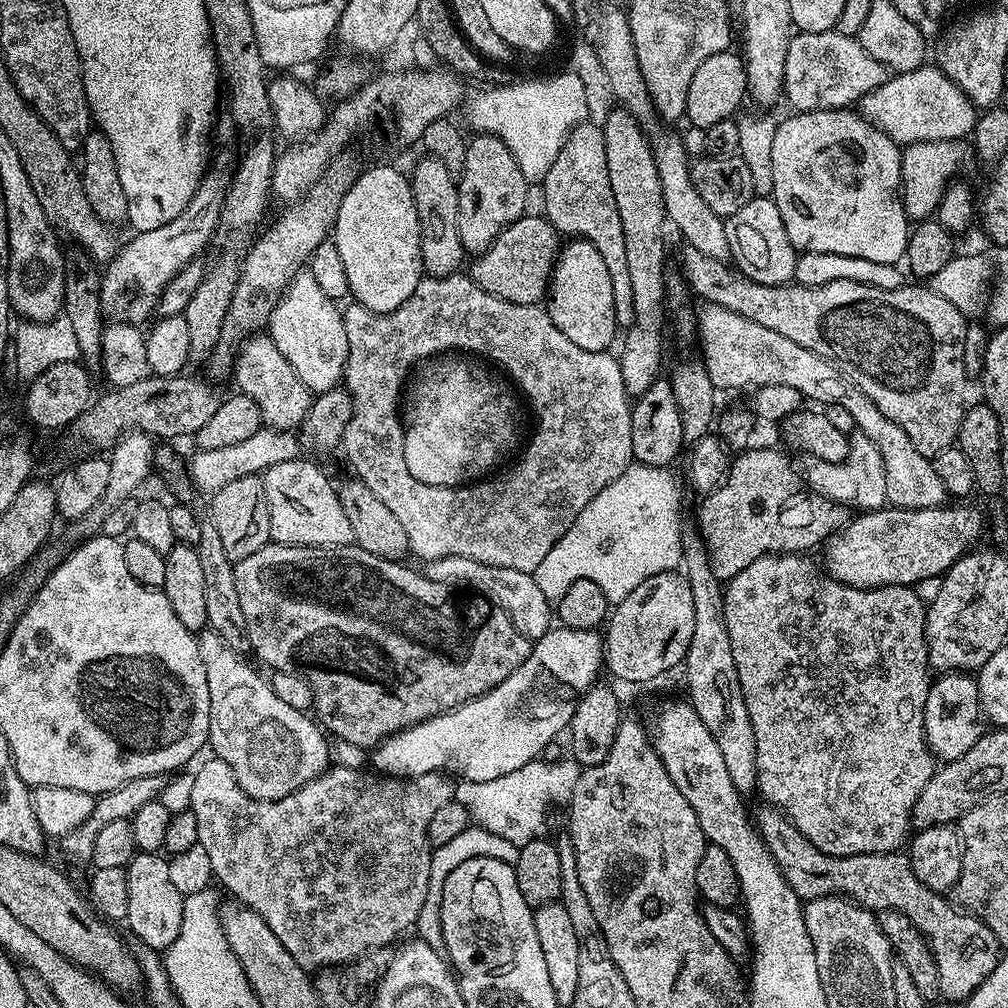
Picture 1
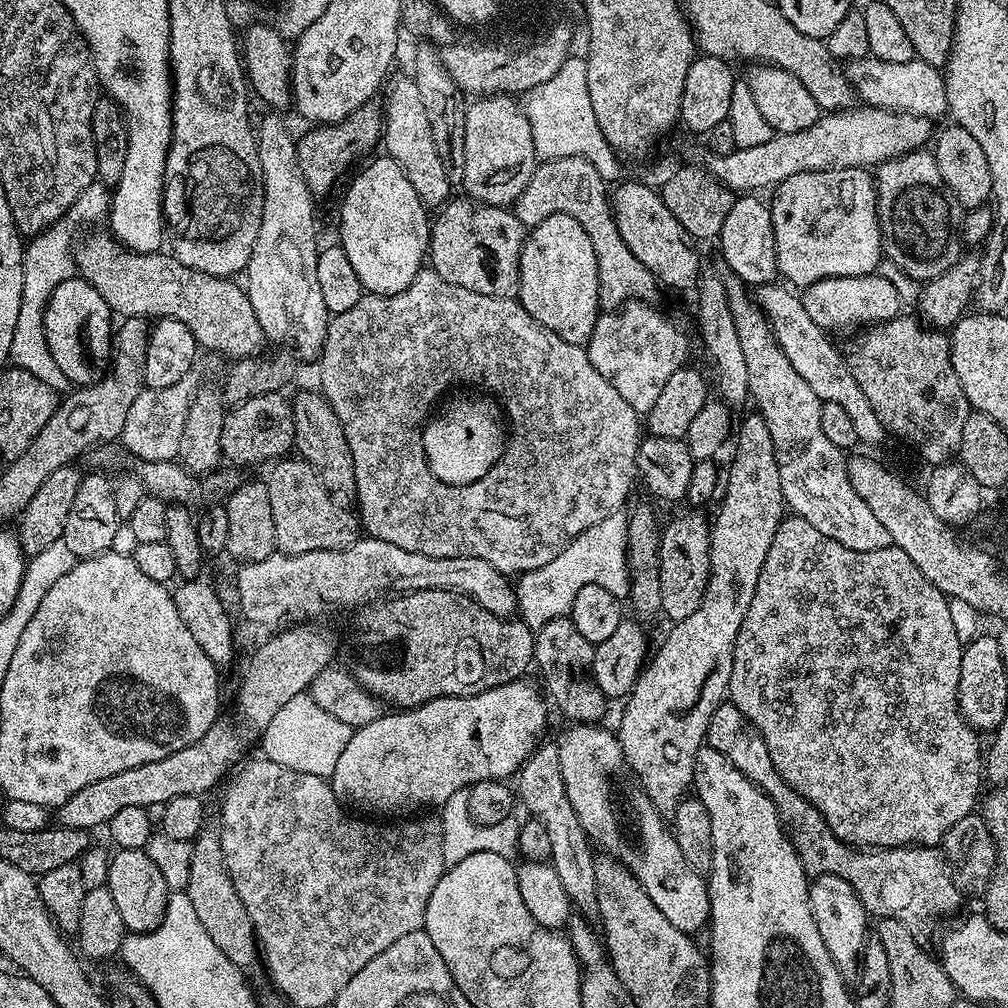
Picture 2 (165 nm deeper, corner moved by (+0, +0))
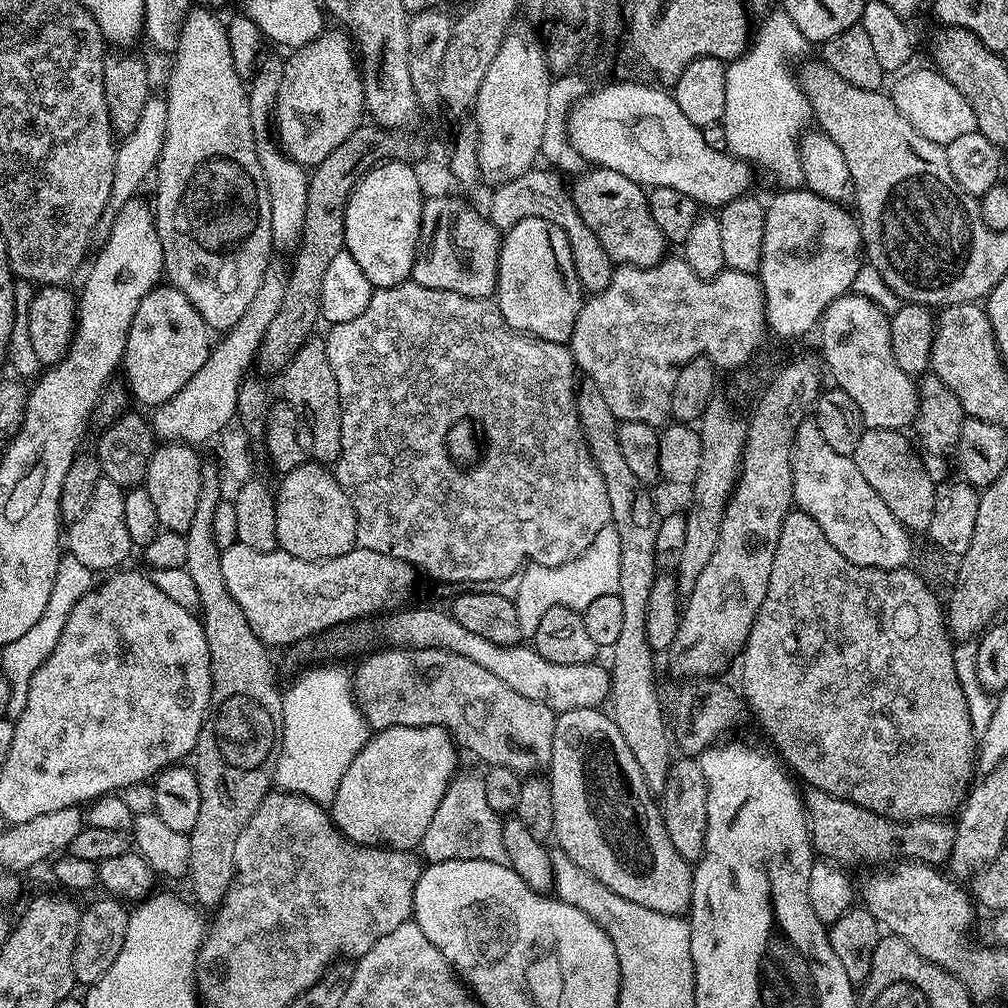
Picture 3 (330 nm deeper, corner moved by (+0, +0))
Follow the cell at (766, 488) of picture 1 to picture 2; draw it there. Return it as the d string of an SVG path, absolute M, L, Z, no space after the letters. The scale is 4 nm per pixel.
M688 510L685 516L676 516L669 524L663 525L660 534L660 585L662 586L662 602L660 603L661 613L666 617L669 616L669 621L675 622L682 618L690 618L690 614L694 614L694 610L698 610L698 606L702 602L702 594L706 590L708 585L708 575L710 574L710 554L712 553L712 534L710 531L710 520L709 517L704 517L700 510Z

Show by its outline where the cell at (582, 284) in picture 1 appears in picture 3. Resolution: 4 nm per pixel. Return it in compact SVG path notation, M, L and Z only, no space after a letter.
M522 218L503 233L498 258L494 303L504 321L517 332L527 332L546 342L568 344L582 303L582 289L574 270L570 242L554 222Z

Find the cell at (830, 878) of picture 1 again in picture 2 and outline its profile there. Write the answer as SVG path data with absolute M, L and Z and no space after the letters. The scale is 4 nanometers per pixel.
M730 702L722 703L714 710L714 718L710 718L710 726L706 737L707 747L718 750L726 762L730 762L754 786L758 786L774 802L780 815L780 825L788 837L798 858L802 862L809 877L837 876L842 882L850 882L854 894L864 903L864 909L876 918L889 916L902 922L908 928L920 930L923 924L931 922L935 916L955 917L960 908L962 894L958 886L954 886L952 876L944 857L932 846L909 846L907 848L874 848L865 850L853 848L842 842L826 826L826 818L818 814L818 810L774 766L774 758L770 758L770 750L766 750L766 742L762 734Z

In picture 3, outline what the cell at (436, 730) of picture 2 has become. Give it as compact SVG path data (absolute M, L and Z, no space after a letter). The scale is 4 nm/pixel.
M394 726L369 735L346 774L342 774L342 782L332 799L330 815L336 829L356 844L383 846L399 852L419 849L434 818L434 810L438 810L438 802L442 802L449 782L457 775L456 752L458 745L452 735L438 726Z

